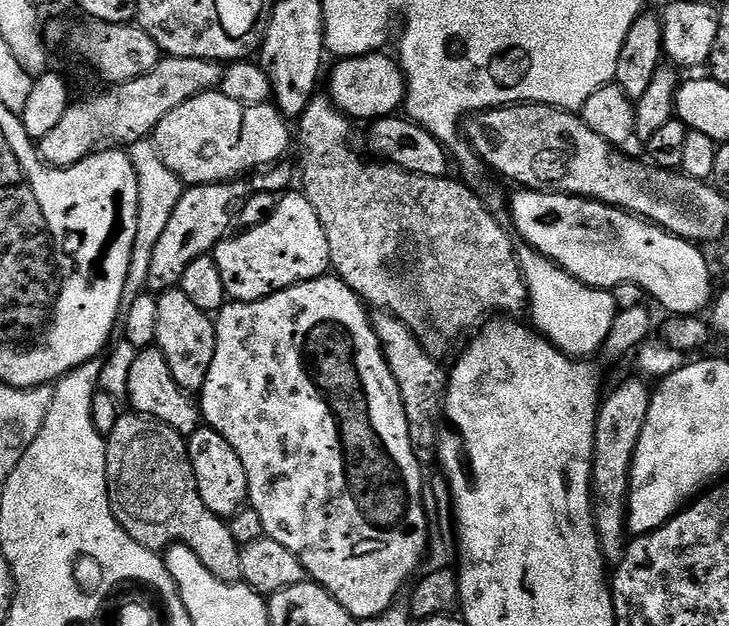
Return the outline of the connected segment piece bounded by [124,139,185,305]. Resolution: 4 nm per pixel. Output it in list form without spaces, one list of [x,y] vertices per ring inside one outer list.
[[[151,139],[139,140],[129,145],[128,155],[134,166],[135,177],[138,178],[139,206],[137,233],[130,258],[130,274],[126,278],[126,290],[124,291],[125,305],[134,302],[134,298],[145,295],[154,247],[158,246],[158,241],[162,238],[162,233],[166,230],[166,225],[170,222],[174,208],[181,200],[181,194],[185,189],[183,181],[177,178],[177,175],[162,162],[156,145]]]

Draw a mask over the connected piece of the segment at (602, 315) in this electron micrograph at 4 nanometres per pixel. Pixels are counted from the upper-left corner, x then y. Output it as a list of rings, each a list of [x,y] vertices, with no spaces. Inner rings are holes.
[[[528,254],[528,257],[523,257],[522,264],[524,280],[528,284],[527,311],[532,312],[533,321],[531,320],[531,323],[534,325],[535,331],[551,342],[559,352],[565,352],[570,357],[592,358],[595,352],[599,353],[610,334],[618,311],[611,291],[586,286],[578,278],[574,278],[569,272],[562,270],[551,260],[547,260],[546,257],[539,254]]]

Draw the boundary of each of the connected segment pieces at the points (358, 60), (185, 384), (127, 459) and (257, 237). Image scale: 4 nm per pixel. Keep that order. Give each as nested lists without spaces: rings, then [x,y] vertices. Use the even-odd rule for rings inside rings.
[[[381,50],[367,52],[364,56],[346,56],[335,61],[332,73],[326,76],[326,94],[343,116],[353,122],[371,122],[381,120],[383,116],[395,116],[403,109],[408,82],[404,79],[404,71],[400,69],[399,59],[388,55],[387,51]]]
[[[179,290],[159,293],[155,347],[166,358],[166,366],[170,366],[170,374],[174,374],[174,382],[178,382],[181,390],[196,394],[204,387],[206,374],[210,374],[210,362],[214,362],[215,345],[216,325],[209,313],[198,310]]]
[[[128,410],[120,415],[118,422],[114,422],[114,430],[107,436],[106,443],[108,497],[114,510],[114,518],[124,527],[126,534],[130,534],[134,542],[157,554],[163,553],[175,543],[184,544],[194,550],[194,554],[198,554],[202,566],[206,566],[206,570],[210,570],[214,578],[227,584],[237,583],[242,574],[241,545],[237,544],[230,534],[227,523],[214,515],[206,506],[206,502],[202,502],[192,464],[188,460],[187,439],[154,418]]]
[[[299,191],[281,195],[276,209],[261,224],[253,226],[241,236],[229,235],[214,249],[218,271],[222,274],[222,286],[226,286],[228,300],[241,300],[249,304],[276,292],[286,290],[307,280],[317,280],[329,271],[330,242],[326,242],[326,230],[314,214],[314,206]]]

